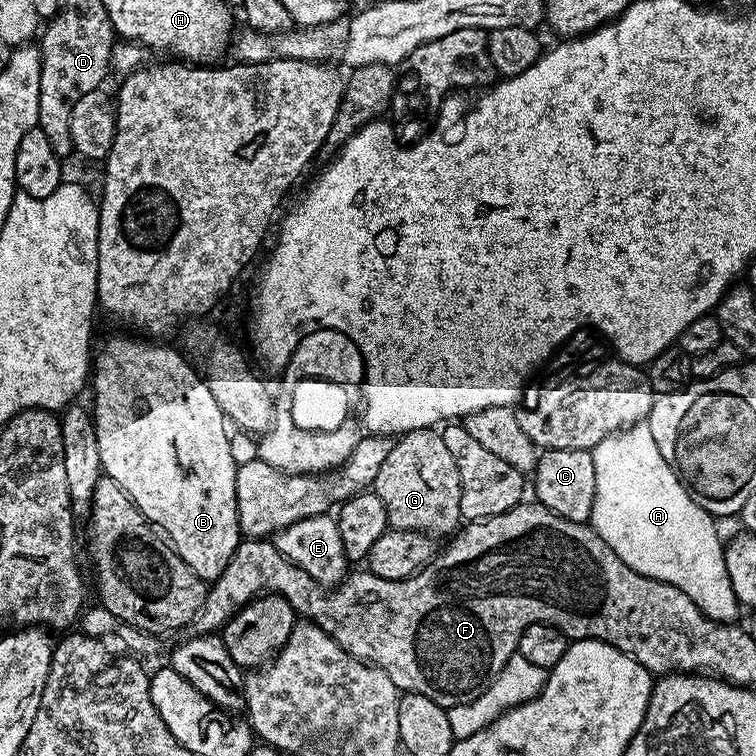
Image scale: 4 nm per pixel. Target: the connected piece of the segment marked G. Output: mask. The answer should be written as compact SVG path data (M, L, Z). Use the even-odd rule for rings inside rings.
M423 428L403 433L393 443L386 462L382 464L374 491L378 498L382 498L382 506L386 506L386 518L392 528L439 538L447 537L461 527L462 490L458 466L454 466L454 457L450 450L446 450L446 442L439 431Z

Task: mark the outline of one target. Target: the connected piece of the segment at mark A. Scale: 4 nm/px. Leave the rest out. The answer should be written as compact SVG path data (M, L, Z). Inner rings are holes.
M647 422L622 428L620 431L602 438L602 442L591 448L594 458L594 506L591 527L638 574L651 580L661 580L689 596L709 618L718 624L731 624L742 612L742 605L736 599L734 586L730 586L730 574L726 574L724 557L725 541L720 541L717 521L692 497L675 470L662 458L650 434Z

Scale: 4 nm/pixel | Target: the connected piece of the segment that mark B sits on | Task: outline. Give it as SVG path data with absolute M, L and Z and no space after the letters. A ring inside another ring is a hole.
M112 336L99 348L94 356L94 375L90 380L90 388L96 391L96 408L94 407L94 419L96 422L96 433L98 434L98 458L103 475L109 476L138 506L138 510L148 520L149 524L155 526L166 537L172 549L206 582L215 582L226 570L226 562L234 558L234 550L240 545L242 533L238 522L238 506L236 505L236 465L232 456L232 440L228 436L229 425L226 423L224 412L214 402L214 394L210 394L210 386L204 381L203 376L190 363L189 357L179 347L171 348L164 342L153 342L148 338L136 338L131 340L128 336Z

